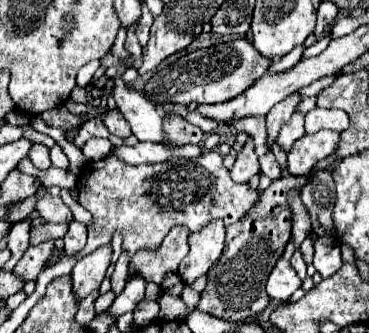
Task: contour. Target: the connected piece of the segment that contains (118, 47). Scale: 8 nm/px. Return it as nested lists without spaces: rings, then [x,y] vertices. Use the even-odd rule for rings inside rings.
[[[120,28],[120,32],[118,32],[116,39],[108,53],[114,54],[121,58],[128,57],[129,53],[124,48],[125,40],[126,40],[126,32],[124,32],[124,28]]]

